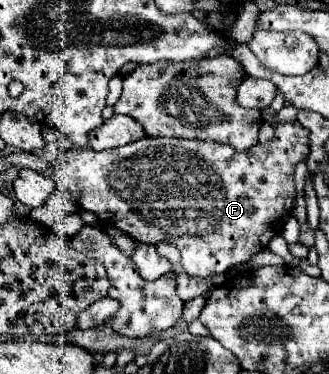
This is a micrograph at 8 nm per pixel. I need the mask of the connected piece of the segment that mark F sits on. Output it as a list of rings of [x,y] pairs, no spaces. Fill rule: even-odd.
[[[286,122],[286,124],[278,124],[276,126],[276,134],[272,140],[268,142],[258,142],[256,146],[252,146],[246,152],[238,152],[228,144],[220,144],[220,142],[210,142],[210,140],[180,140],[180,138],[154,138],[154,136],[146,136],[146,140],[136,140],[118,148],[110,148],[110,150],[102,150],[96,152],[92,148],[68,148],[64,152],[60,152],[56,156],[56,160],[52,162],[52,166],[44,172],[44,176],[48,176],[54,186],[58,190],[66,190],[70,192],[70,198],[84,210],[96,214],[102,222],[110,222],[112,226],[116,226],[118,230],[122,230],[124,234],[132,236],[136,242],[140,244],[158,244],[158,242],[170,242],[174,244],[180,254],[182,254],[182,268],[196,278],[210,278],[216,274],[224,274],[226,270],[248,262],[254,254],[258,254],[260,250],[264,250],[270,240],[276,234],[282,234],[282,224],[284,220],[292,214],[292,206],[294,206],[294,198],[296,198],[296,190],[294,190],[294,168],[300,160],[306,160],[310,152],[310,144],[308,144],[308,130],[300,124],[300,122]]]

